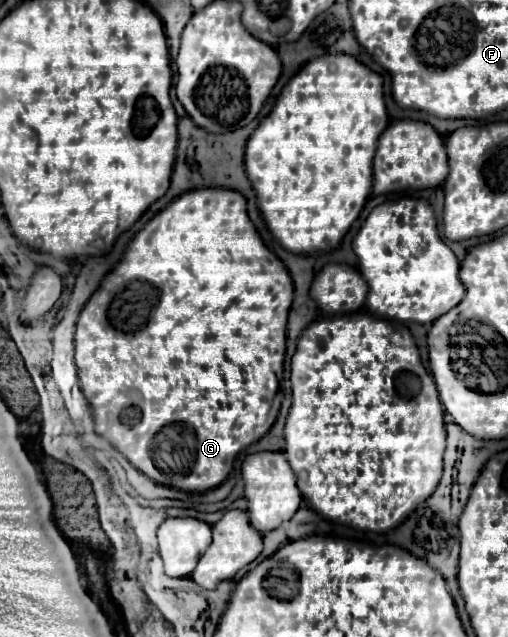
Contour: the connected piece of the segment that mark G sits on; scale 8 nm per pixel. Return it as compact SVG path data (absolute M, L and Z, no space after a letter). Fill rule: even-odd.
M228 188L190 190L172 200L136 234L128 246L130 252L126 250L102 281L104 272L122 256L124 242L124 238L120 246L116 242L114 250L104 256L88 258L78 274L64 316L54 326L54 380L70 414L88 414L88 406L72 398L72 388L80 378L94 412L96 432L154 482L186 492L216 488L230 474L238 452L258 442L278 416L292 278L282 260L258 236L246 214L246 198Z

